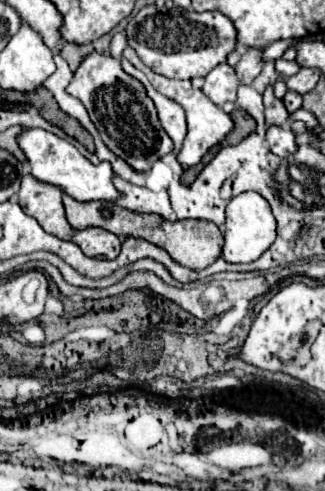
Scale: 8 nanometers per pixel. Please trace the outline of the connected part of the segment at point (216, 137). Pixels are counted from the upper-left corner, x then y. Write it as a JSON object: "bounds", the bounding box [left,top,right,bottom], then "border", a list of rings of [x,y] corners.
{"bounds":[124,47,234,169],"border":[[[126,47],[124,49],[124,57],[130,59],[130,63],[134,67],[138,67],[140,71],[146,73],[146,77],[152,81],[152,85],[156,87],[156,91],[160,91],[162,95],[166,95],[168,99],[180,103],[186,111],[186,117],[188,117],[188,135],[184,139],[184,145],[182,145],[182,151],[178,153],[178,163],[188,169],[188,167],[194,167],[196,163],[200,163],[200,159],[214,147],[218,145],[232,129],[234,129],[234,123],[230,119],[230,115],[226,115],[218,105],[214,105],[200,89],[192,89],[190,81],[174,81],[174,79],[166,79],[164,75],[158,75],[154,73],[152,69],[148,69],[148,65],[144,65],[144,61],[140,61],[138,53],[132,49],[132,47]]]}

